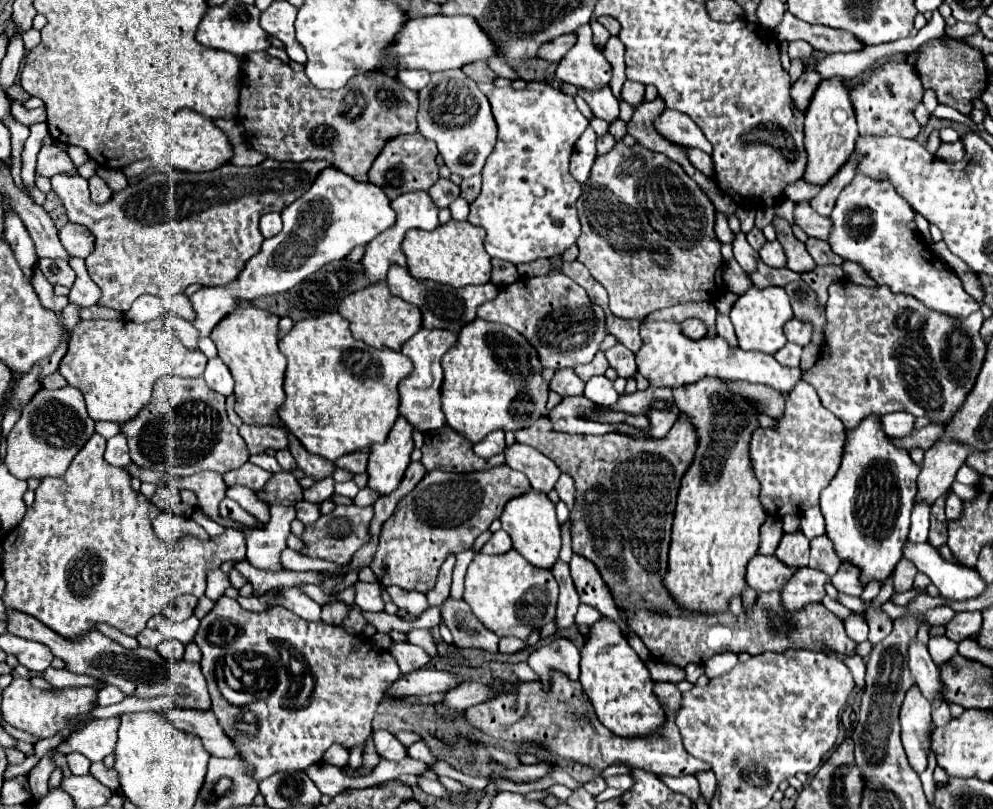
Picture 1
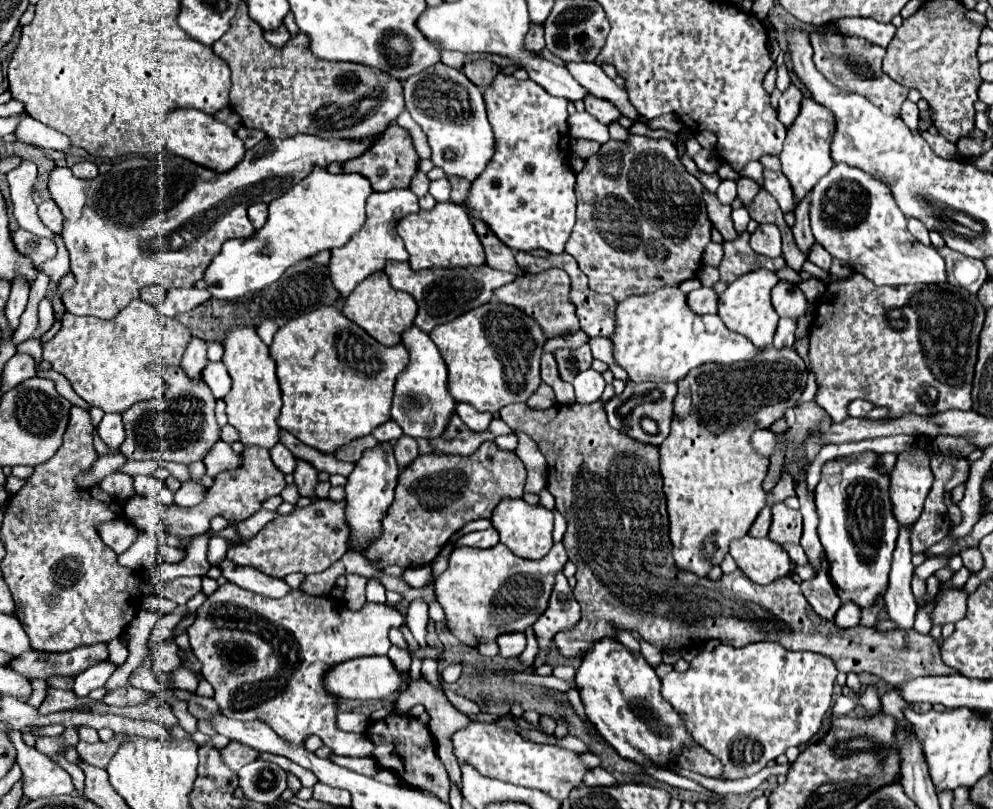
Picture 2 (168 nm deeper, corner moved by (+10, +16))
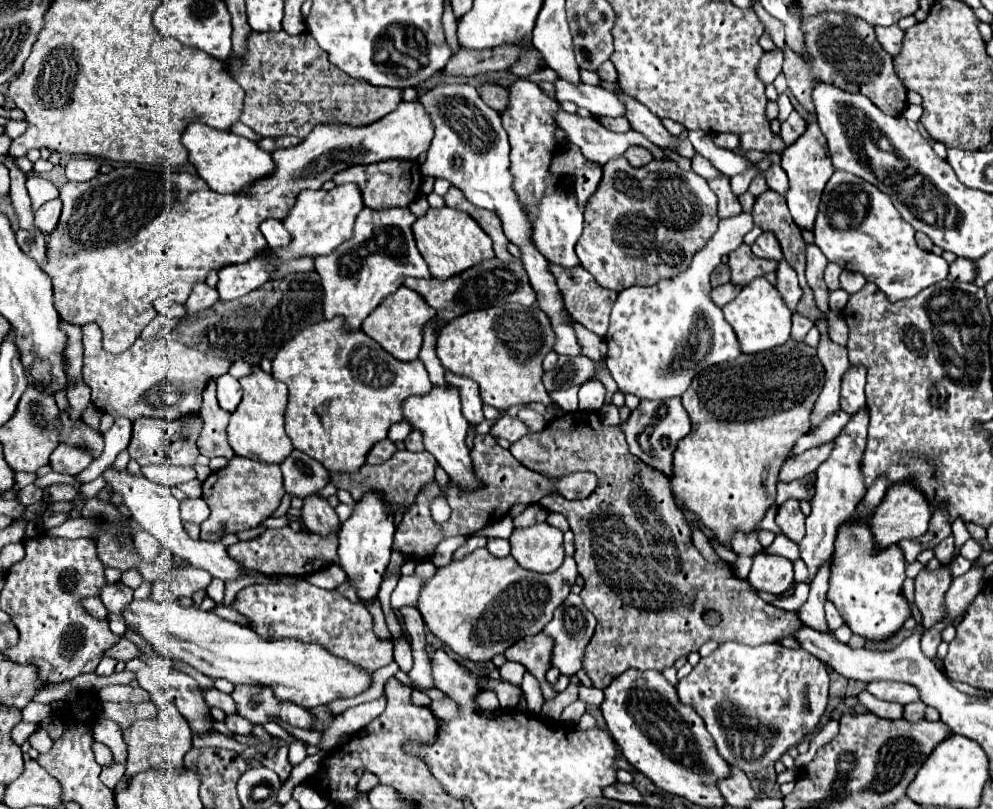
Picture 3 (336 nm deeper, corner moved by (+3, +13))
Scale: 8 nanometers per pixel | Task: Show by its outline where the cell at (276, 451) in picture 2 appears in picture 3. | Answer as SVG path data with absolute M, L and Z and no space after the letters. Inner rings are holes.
M292 451L280 465L284 477L284 491L292 497L308 497L330 483L330 473L302 451Z

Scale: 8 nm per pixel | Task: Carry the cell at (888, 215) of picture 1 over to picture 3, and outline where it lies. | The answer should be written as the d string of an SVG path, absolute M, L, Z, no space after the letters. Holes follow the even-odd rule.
M834 171L826 183L814 237L828 261L838 263L842 269L862 273L866 281L880 287L888 301L908 299L922 289L944 281L948 275L948 263L942 257L922 251L916 245L914 229L900 217L890 197L846 171Z

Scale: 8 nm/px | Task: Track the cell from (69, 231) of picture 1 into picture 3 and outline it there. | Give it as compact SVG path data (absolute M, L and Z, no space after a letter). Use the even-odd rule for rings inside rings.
M52 199L48 203L44 203L36 213L34 213L34 227L38 227L40 231L54 231L56 221L60 217L62 211L62 203L60 199Z

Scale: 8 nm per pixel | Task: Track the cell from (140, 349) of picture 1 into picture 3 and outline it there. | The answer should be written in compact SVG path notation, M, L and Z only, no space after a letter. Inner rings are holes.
M88 323L82 327L84 333L84 367L82 377L88 381L88 387L92 389L92 403L102 411L110 413L114 417L128 417L130 421L136 421L138 417L154 417L154 419L182 419L184 415L200 415L202 405L202 393L208 385L208 379L218 379L220 375L228 373L232 361L228 359L216 359L214 355L200 353L196 349L184 347L182 343L168 341L168 339L136 339L136 343L126 349L120 355L112 355L102 349L102 335L96 323Z

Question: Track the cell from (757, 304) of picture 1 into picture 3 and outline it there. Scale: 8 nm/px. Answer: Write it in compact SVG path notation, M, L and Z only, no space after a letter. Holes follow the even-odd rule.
M758 277L752 283L748 283L734 301L730 301L730 303L726 303L726 307L722 307L722 311L724 311L724 319L730 323L730 327L734 329L734 333L738 337L742 353L768 351L768 349L778 347L780 343L786 343L790 337L792 311L784 305L776 287L772 283L768 283L764 277Z

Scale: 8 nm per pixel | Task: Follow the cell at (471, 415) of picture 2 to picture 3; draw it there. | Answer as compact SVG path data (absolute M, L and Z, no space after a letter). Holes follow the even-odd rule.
M444 371L444 377L452 387L458 389L460 403L462 403L462 415L468 419L468 423L482 423L484 413L482 413L482 399L478 393L478 385L472 379L466 379L452 371Z

